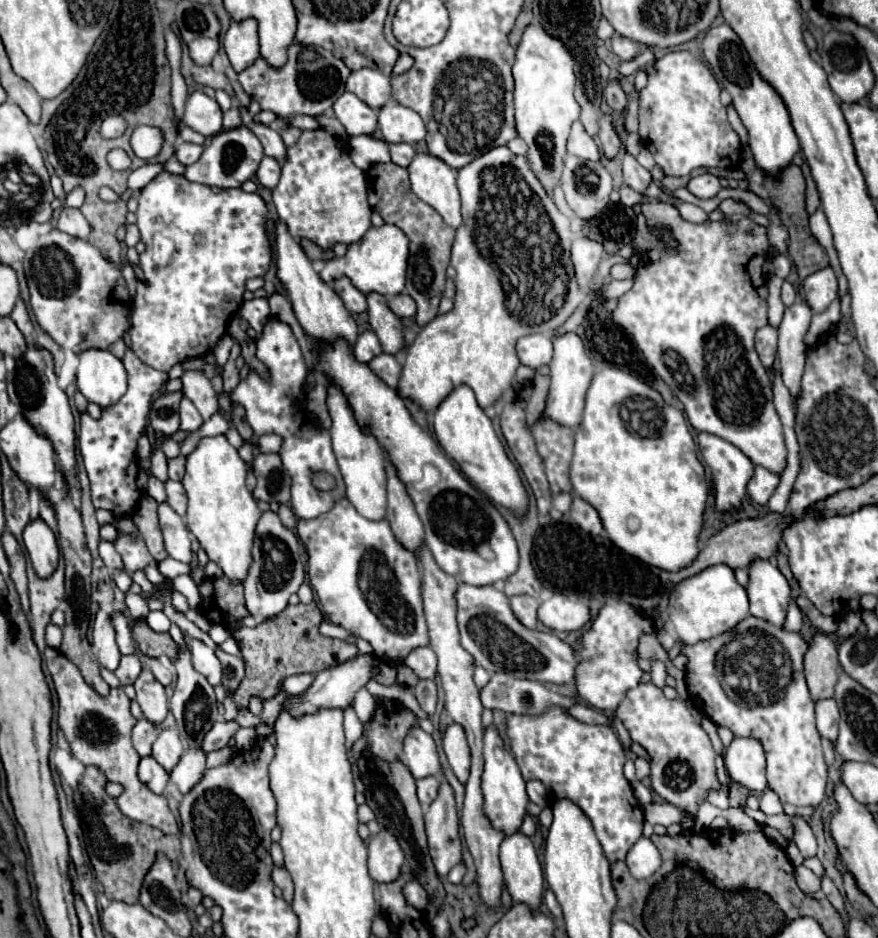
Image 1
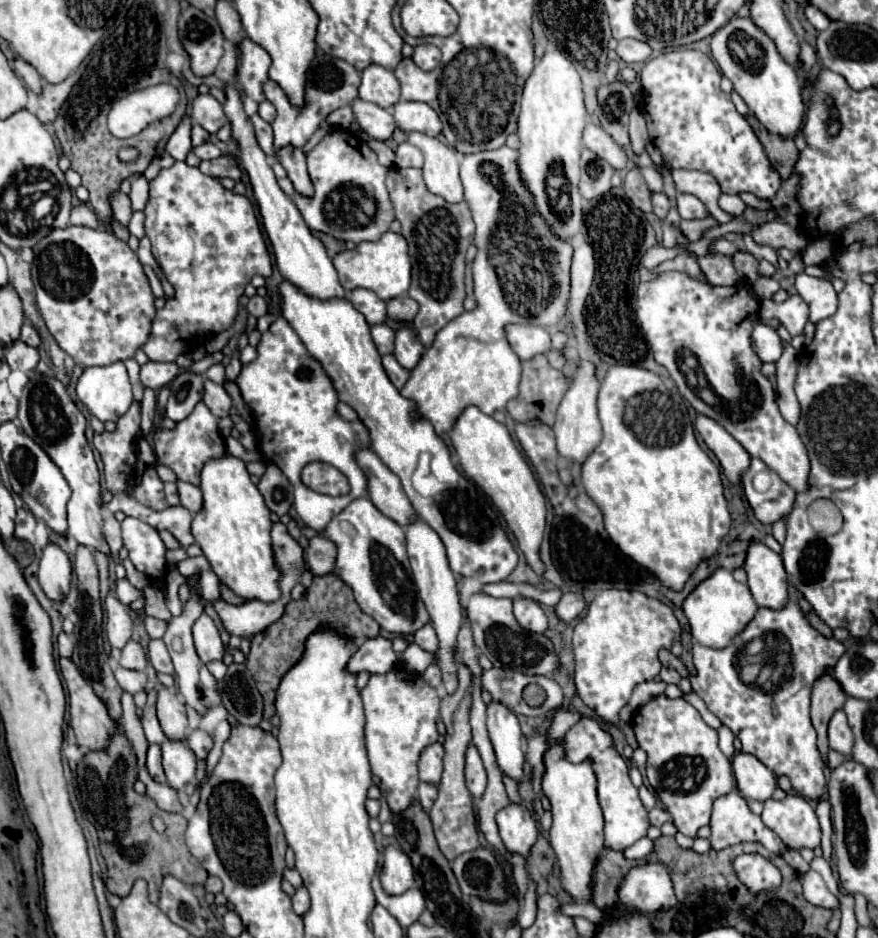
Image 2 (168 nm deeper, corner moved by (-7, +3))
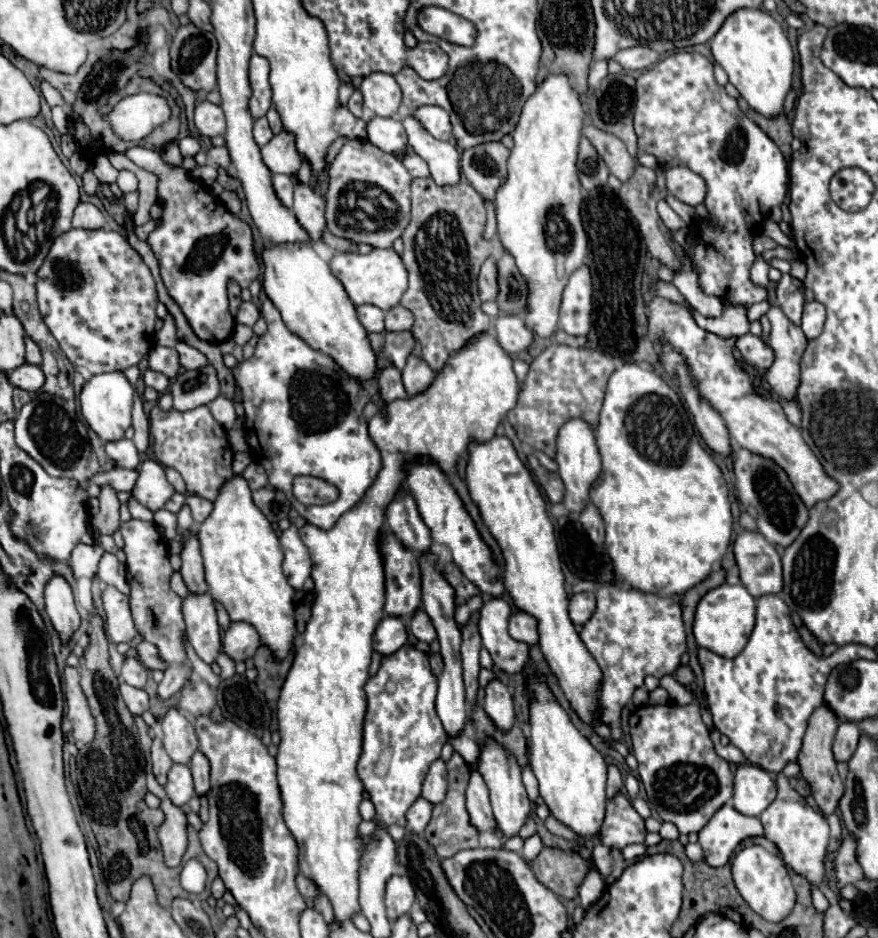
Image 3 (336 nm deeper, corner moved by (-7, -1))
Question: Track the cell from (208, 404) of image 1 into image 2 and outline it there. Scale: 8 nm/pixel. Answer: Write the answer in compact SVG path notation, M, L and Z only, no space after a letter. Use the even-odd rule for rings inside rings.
M206 379L206 385L204 385L204 399L202 399L208 409L216 415L216 417L228 417L230 409L232 409L232 401L226 393L226 389L218 383L212 383L210 379Z

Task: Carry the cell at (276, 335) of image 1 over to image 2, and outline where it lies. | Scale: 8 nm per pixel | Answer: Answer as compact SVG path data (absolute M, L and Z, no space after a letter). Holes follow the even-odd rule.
M278 317L270 329L262 333L256 351L258 357L252 363L242 365L236 385L254 413L254 429L262 443L258 449L266 463L274 463L290 479L294 487L294 507L300 519L308 527L324 531L334 515L344 511L354 499L368 495L368 479L354 455L370 447L370 433L362 421L346 421L338 415L336 405L340 399L332 379L306 351L304 343L284 317ZM312 461L330 463L338 471L344 471L350 483L350 493L344 497L328 497L302 485L300 471Z

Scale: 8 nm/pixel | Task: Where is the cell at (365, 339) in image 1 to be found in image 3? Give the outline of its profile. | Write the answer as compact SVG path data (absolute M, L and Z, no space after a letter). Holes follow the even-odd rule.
M386 331L380 355L388 359L394 367L402 369L406 365L406 357L412 353L412 347L414 347L414 337L410 331Z

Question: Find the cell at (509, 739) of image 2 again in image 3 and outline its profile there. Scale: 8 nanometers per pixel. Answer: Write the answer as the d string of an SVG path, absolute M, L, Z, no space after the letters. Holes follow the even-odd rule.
M496 679L494 683L488 683L484 711L492 719L492 723L496 725L496 729L502 731L502 733L508 733L512 729L512 725L516 723L512 697L506 691L506 687L502 685L502 681Z

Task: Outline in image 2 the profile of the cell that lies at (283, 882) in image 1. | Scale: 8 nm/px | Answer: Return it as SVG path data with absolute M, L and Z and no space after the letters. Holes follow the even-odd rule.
M304 887L298 889L296 895L292 897L292 903L294 903L294 913L302 917L310 909L310 895L308 895L308 891Z

